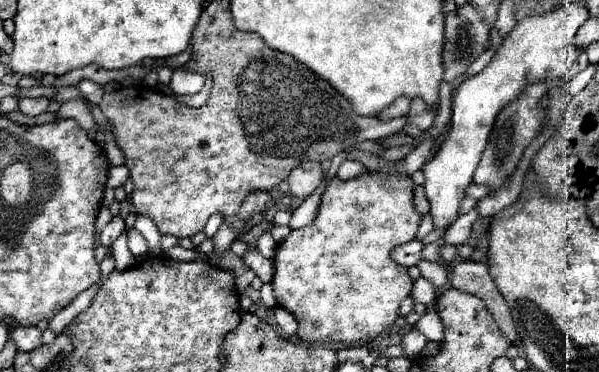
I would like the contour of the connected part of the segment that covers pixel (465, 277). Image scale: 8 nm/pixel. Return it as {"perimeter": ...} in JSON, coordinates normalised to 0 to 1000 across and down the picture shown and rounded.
{"perimeter":[[[766,704],[753,726],[753,758],[760,758],[763,780],[783,785],[806,806],[806,817],[823,844],[836,892],[850,909],[853,925],[866,925],[866,898],[853,860],[853,839],[830,769],[820,769],[820,742],[813,704]]]}

